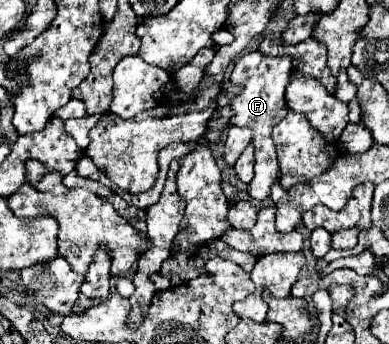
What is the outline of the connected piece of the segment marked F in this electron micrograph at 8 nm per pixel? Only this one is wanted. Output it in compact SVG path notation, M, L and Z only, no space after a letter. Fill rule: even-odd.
M252 51L242 55L230 73L230 81L240 87L240 93L232 97L230 109L232 109L232 119L230 125L238 127L248 127L252 129L252 145L256 147L256 175L248 185L248 193L256 201L264 201L270 195L272 183L280 175L278 167L278 157L276 157L276 147L270 137L272 127L284 119L288 113L288 107L284 103L284 89L292 73L292 57L270 57L262 55L260 51Z

